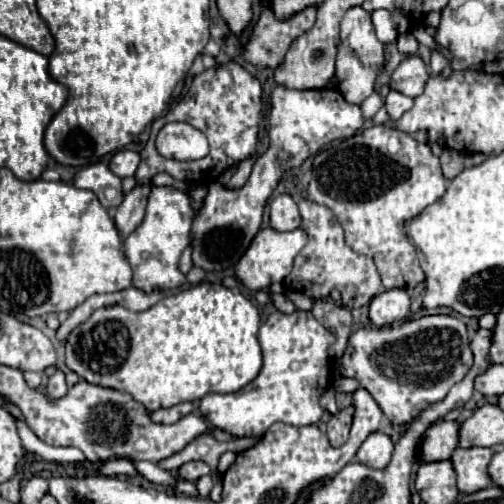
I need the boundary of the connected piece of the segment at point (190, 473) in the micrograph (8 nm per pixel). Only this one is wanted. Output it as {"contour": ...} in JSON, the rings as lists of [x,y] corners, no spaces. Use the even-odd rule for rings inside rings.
{"contour":[[[188,462],[178,470],[178,476],[190,482],[196,482],[200,476],[206,476],[206,474],[210,474],[210,466],[206,462]]]}

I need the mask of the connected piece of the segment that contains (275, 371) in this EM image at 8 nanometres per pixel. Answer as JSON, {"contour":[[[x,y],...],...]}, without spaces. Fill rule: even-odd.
{"contour":[[[296,310],[292,314],[270,314],[260,326],[258,340],[264,356],[260,374],[238,392],[204,396],[200,402],[200,412],[214,428],[220,428],[236,438],[254,440],[262,438],[274,422],[292,426],[316,424],[324,414],[320,396],[330,386],[332,372],[328,350],[336,342],[336,336],[316,322],[312,312]]]}

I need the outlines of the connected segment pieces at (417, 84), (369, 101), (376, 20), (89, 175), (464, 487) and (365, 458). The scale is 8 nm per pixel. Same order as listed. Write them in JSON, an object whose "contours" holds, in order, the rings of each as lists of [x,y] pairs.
{"contours":[[[[408,56],[394,70],[392,80],[390,80],[390,88],[398,90],[410,98],[416,98],[424,92],[428,78],[430,78],[430,70],[422,62],[422,58],[420,56]]],[[[372,94],[370,98],[366,98],[366,100],[360,104],[364,120],[372,120],[372,118],[376,116],[376,112],[380,110],[380,106],[382,106],[382,100],[380,100],[378,94]]],[[[374,10],[372,12],[372,24],[376,28],[376,36],[380,42],[390,44],[398,40],[398,30],[392,22],[392,14],[388,10]]],[[[102,161],[80,168],[74,176],[74,186],[92,190],[106,208],[116,208],[124,196],[122,178],[118,178]]],[[[456,448],[452,454],[452,464],[458,476],[458,490],[472,494],[492,484],[488,474],[488,464],[492,460],[492,448]]],[[[372,432],[368,440],[360,446],[360,452],[356,452],[356,460],[372,466],[372,468],[384,468],[394,452],[394,444],[388,434],[384,432]]]]}

